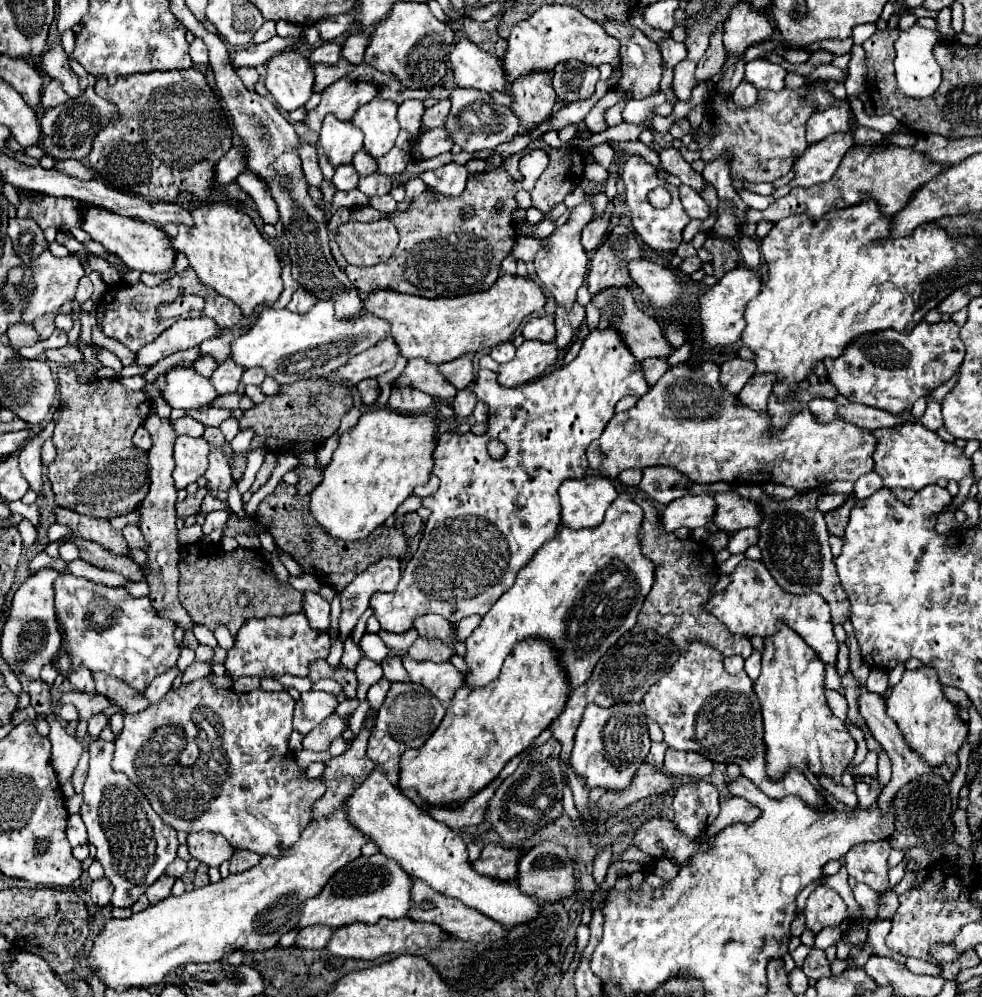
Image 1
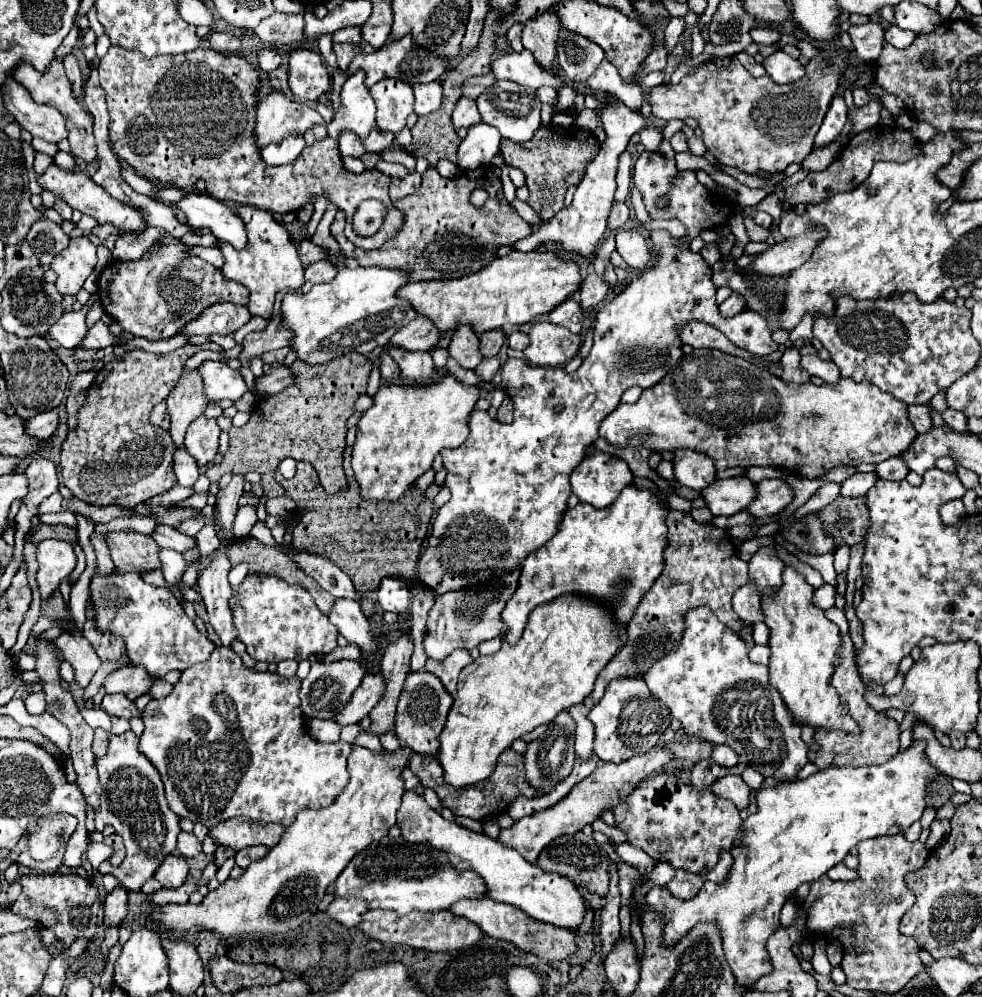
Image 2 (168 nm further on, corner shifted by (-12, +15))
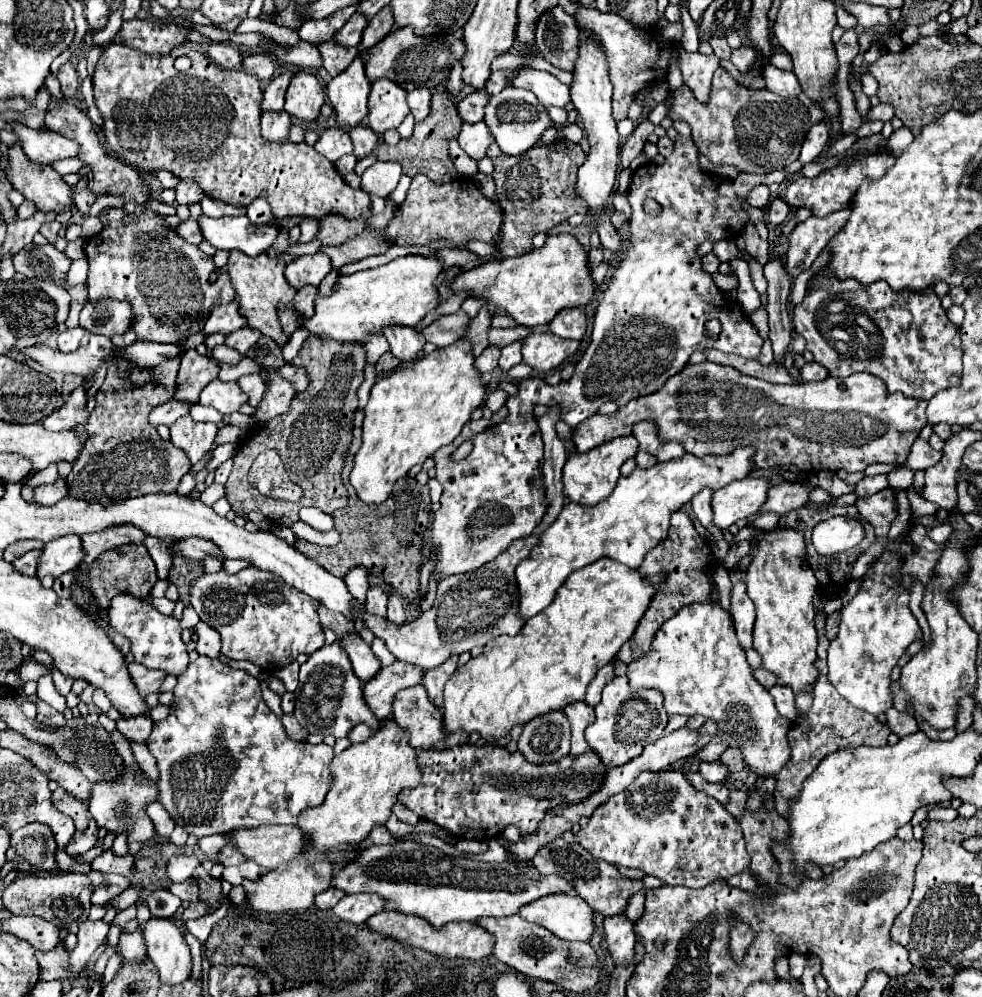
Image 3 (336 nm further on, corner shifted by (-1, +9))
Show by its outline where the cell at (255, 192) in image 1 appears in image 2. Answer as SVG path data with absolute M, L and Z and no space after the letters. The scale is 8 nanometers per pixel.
M286 137L278 145L268 145L268 149L262 149L262 159L268 167L278 167L278 165L290 165L296 161L298 153L306 147L302 137Z

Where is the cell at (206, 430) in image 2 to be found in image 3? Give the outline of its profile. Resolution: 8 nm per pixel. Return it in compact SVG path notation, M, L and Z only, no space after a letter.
M191 415L177 419L171 427L171 443L187 453L191 463L197 463L215 443L217 425L215 423L197 423Z

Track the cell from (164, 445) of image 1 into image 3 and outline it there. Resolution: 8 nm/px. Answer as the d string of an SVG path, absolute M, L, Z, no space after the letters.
M187 349L181 357L175 399L197 403L201 389L219 375L219 369L221 361L217 361L215 357L199 355L197 349Z

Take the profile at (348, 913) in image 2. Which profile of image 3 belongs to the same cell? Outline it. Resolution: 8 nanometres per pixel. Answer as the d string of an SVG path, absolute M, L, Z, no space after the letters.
M357 893L357 895L345 895L335 907L335 915L341 917L343 921L351 921L351 923L363 923L367 921L371 915L385 911L387 903L385 899L381 899L379 895L365 895L365 893Z

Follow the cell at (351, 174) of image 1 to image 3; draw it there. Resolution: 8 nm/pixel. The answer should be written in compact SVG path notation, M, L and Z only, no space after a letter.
M331 127L331 129L323 131L313 147L317 153L325 155L329 161L337 161L339 157L353 151L349 133L347 133L347 129L341 129L341 127Z

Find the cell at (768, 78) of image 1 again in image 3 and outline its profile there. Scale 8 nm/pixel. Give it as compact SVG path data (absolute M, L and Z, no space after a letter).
M767 63L763 69L765 69L763 71L763 79L765 79L769 91L781 95L783 99L795 97L795 95L801 93L801 85L799 85L797 77L791 71L781 71L781 69L777 69L771 63Z

